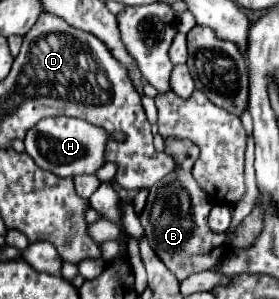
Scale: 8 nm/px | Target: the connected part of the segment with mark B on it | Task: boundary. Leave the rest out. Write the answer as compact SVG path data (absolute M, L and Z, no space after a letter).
M167 138L165 140L165 154L171 154L171 158L175 158L177 166L171 174L161 178L149 190L147 206L141 214L141 226L145 228L145 234L147 234L153 250L157 252L157 256L165 262L165 266L179 280L183 280L193 272L211 270L219 262L221 254L225 252L225 246L227 248L229 246L231 248L249 246L255 240L255 236L259 234L259 230L263 226L263 220L261 220L261 214L255 210L241 222L241 226L237 228L237 232L233 236L211 232L209 226L207 226L211 202L203 194L203 190L197 186L195 178L191 176L191 166L199 156L199 148L189 140Z

